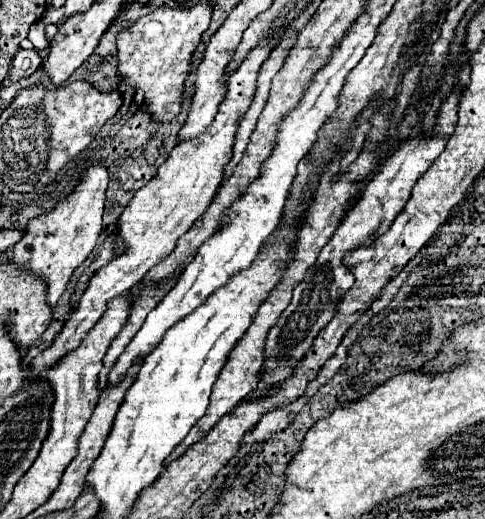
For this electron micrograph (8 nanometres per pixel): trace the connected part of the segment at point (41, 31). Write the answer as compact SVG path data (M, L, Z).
M35 22L35 24L31 26L31 30L29 30L29 40L33 42L33 46L35 46L37 50L43 50L43 48L49 46L49 40L47 40L43 22Z

